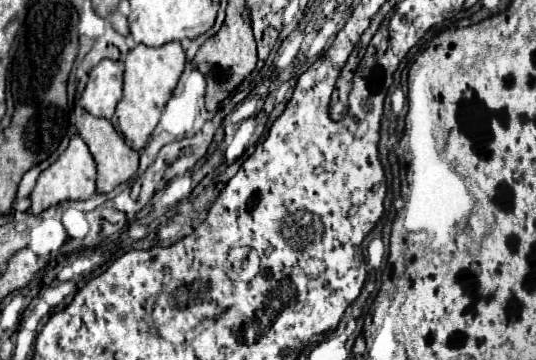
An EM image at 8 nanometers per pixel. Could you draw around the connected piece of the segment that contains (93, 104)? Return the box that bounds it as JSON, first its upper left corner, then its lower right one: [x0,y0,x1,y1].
[81,60,124,118]

